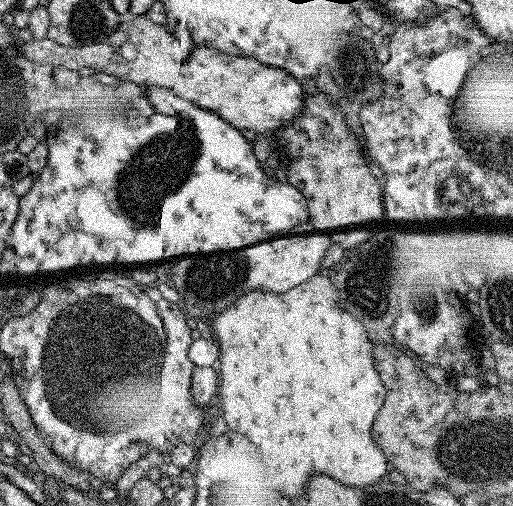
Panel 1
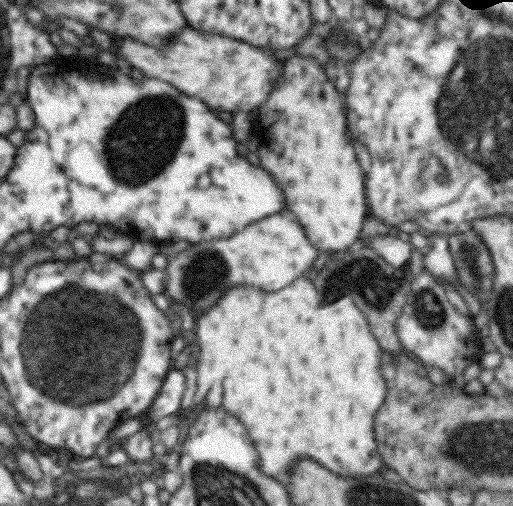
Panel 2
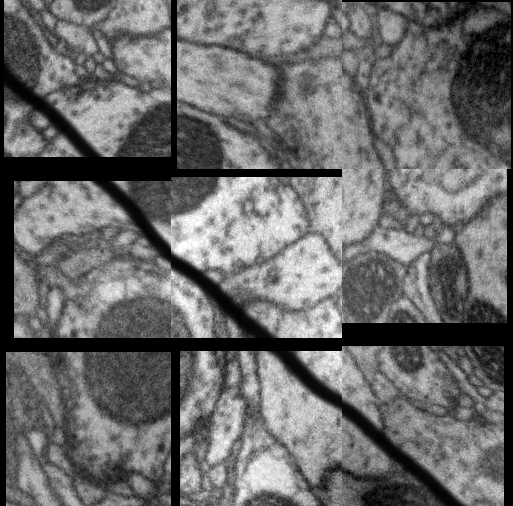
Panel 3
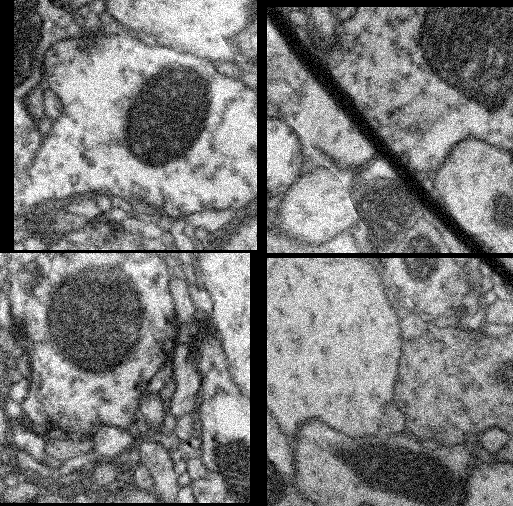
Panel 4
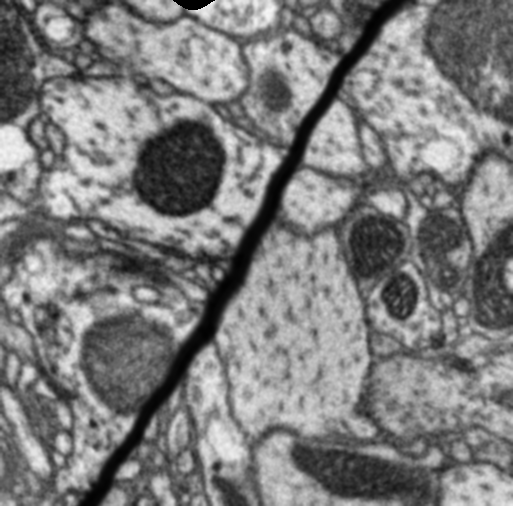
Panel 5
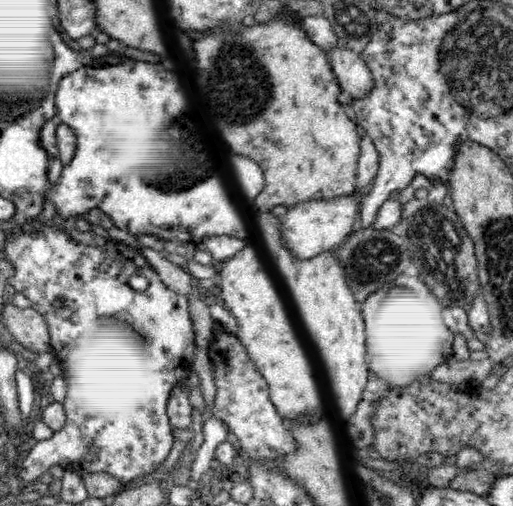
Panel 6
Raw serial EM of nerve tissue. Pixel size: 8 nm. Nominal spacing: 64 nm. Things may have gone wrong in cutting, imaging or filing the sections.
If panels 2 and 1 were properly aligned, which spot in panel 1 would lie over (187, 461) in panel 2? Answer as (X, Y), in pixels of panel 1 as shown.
(203, 479)

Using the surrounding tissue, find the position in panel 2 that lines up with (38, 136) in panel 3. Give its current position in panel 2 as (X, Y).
(12, 143)

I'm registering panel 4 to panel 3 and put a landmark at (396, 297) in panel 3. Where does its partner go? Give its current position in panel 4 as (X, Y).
(414, 223)

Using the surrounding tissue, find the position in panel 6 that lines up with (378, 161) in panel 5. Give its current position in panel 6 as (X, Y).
(373, 183)

